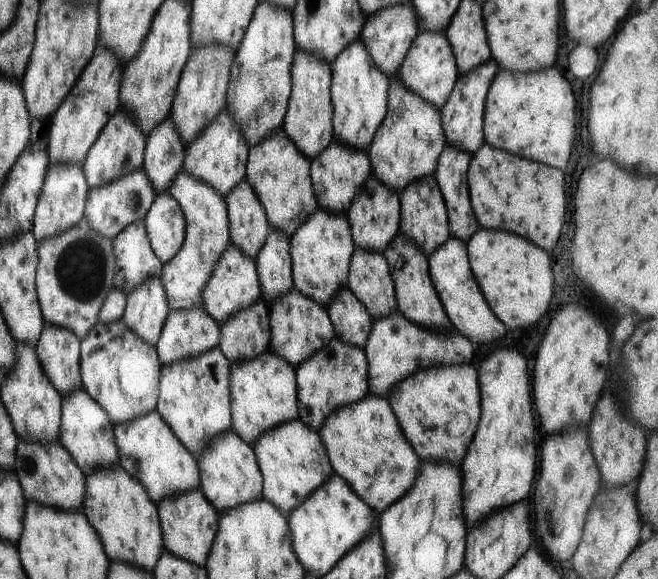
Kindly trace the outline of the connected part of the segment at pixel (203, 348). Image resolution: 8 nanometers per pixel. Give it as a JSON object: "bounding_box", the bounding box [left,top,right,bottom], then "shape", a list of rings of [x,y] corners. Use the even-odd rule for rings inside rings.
{"bounding_box":[156,308,221,368],"shape":[[[203,308],[169,312],[156,343],[156,354],[160,358],[161,368],[172,366],[174,362],[184,362],[186,358],[200,358],[200,354],[208,354],[209,350],[216,348],[219,344],[220,330],[221,326],[218,326],[218,322],[208,318]]]}

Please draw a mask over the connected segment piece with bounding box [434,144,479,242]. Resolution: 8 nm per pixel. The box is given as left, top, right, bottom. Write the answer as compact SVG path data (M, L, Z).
M445 144L434 173L448 208L451 237L462 242L468 242L479 227L472 210L467 179L472 155L466 150L456 148L454 144Z

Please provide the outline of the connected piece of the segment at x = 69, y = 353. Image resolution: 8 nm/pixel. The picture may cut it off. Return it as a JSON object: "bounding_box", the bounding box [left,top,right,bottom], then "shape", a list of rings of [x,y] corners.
{"bounding_box":[37,321,83,396],"shape":[[[44,321],[44,330],[37,344],[38,360],[44,374],[61,396],[83,386],[80,344],[80,338],[76,338],[72,330],[64,330],[64,326],[50,326]]]}

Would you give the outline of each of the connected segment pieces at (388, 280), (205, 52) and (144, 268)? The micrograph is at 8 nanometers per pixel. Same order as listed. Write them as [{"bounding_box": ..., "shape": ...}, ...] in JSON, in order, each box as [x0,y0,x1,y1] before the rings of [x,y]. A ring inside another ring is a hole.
[{"bounding_box":[348,249,396,320],"shape":[[[354,249],[350,258],[348,288],[366,306],[372,320],[396,312],[393,278],[383,253]]]},{"bounding_box":[170,44,232,147],"shape":[[[212,44],[208,48],[200,46],[191,50],[176,88],[170,114],[185,147],[192,144],[198,134],[225,109],[232,56],[232,50],[228,50],[228,46],[224,44]]]},{"bounding_box":[112,218,163,296],"shape":[[[145,218],[128,224],[113,240],[112,246],[116,257],[114,290],[122,290],[124,296],[128,296],[142,282],[148,282],[148,278],[160,276],[163,264],[150,246]]]}]

